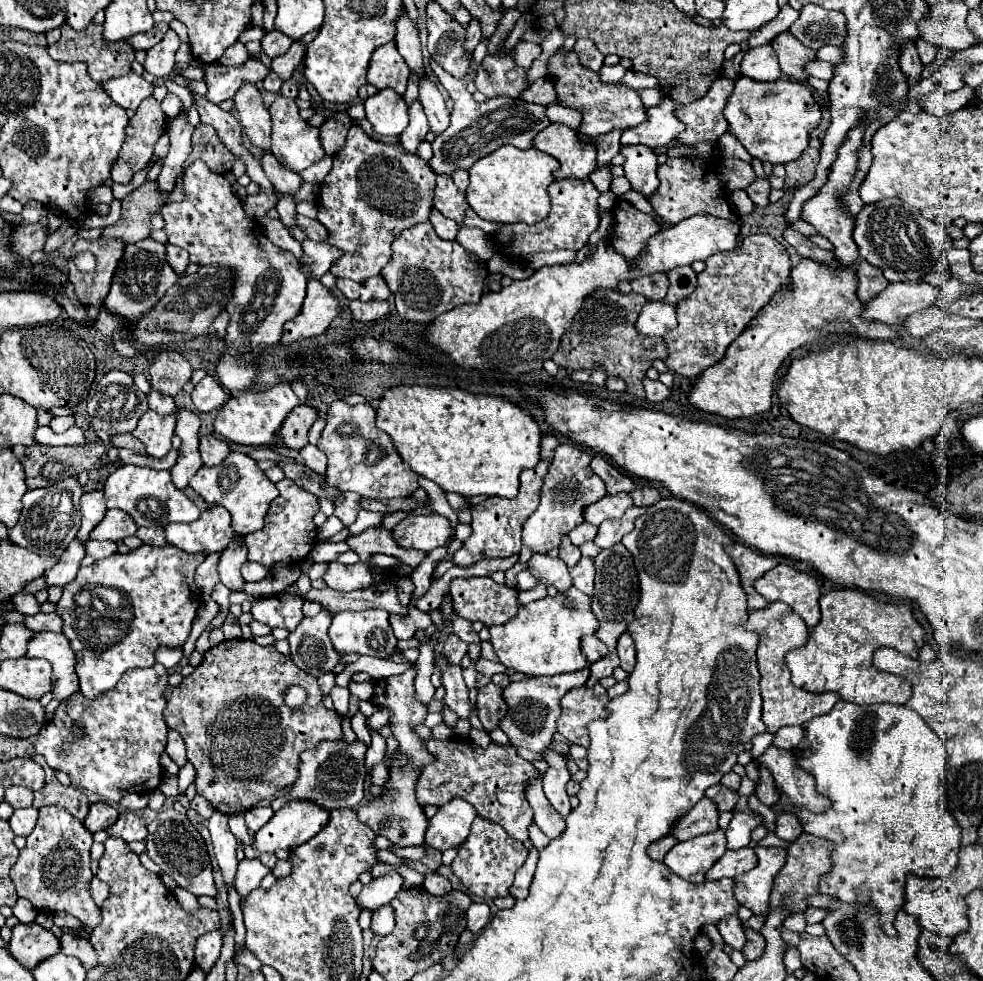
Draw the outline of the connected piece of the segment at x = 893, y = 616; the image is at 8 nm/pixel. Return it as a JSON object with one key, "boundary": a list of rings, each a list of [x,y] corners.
{"boundary":[[[834,588],[820,598],[820,610],[822,620],[810,628],[810,638],[804,648],[786,654],[786,666],[794,686],[808,692],[832,690],[854,704],[908,702],[912,692],[908,680],[878,670],[872,664],[872,654],[880,646],[890,646],[912,658],[918,656],[924,644],[924,628],[914,618],[912,606],[904,602],[880,602],[876,596],[858,588]]]}

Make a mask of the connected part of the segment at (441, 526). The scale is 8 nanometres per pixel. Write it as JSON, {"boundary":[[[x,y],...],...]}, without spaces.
{"boundary":[[[432,512],[426,516],[406,516],[400,524],[396,524],[392,534],[396,544],[402,548],[430,552],[438,546],[444,546],[454,534],[454,528],[446,516]]]}

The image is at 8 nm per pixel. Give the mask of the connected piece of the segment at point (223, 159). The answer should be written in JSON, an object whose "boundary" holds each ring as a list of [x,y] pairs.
{"boundary":[[[198,124],[192,134],[192,154],[188,156],[186,166],[190,166],[194,160],[206,162],[206,166],[216,174],[228,174],[234,164],[234,154],[222,144],[212,126]]]}

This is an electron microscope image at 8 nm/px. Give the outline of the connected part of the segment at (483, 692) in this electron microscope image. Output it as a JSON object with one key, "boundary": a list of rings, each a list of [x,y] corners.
{"boundary":[[[494,682],[480,686],[476,706],[478,706],[478,718],[488,732],[494,728],[500,728],[500,722],[508,712],[508,704],[504,702],[500,686],[496,686]]]}

